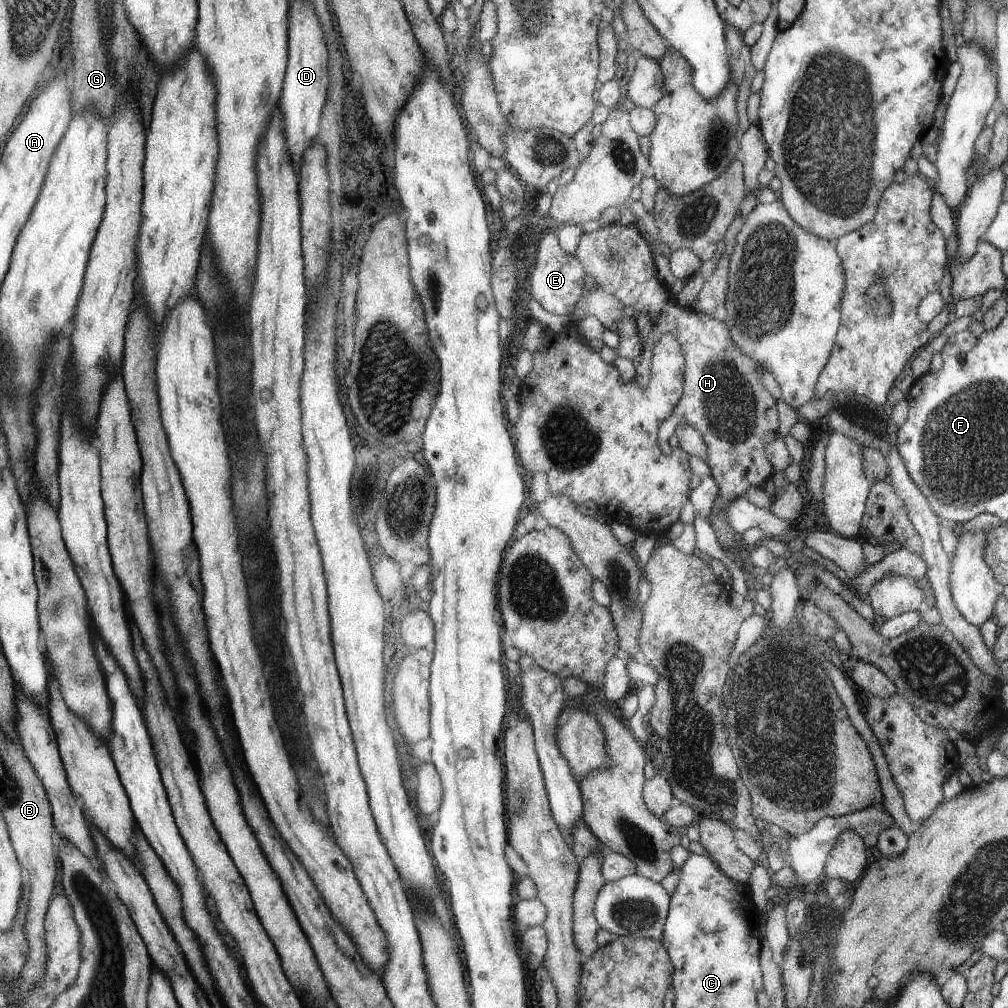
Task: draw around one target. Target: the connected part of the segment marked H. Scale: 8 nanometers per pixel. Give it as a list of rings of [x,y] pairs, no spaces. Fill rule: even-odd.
[[[609,224],[592,232],[582,232],[573,252],[583,266],[584,275],[597,279],[600,288],[623,305],[635,323],[635,334],[642,341],[641,361],[635,368],[634,380],[647,386],[650,379],[650,356],[655,343],[663,335],[671,334],[682,345],[686,357],[687,380],[682,399],[678,401],[675,417],[662,422],[659,441],[666,444],[675,428],[691,426],[701,434],[707,446],[705,464],[711,471],[719,492],[713,502],[713,514],[707,516],[718,545],[722,548],[738,545],[737,535],[723,520],[723,510],[731,500],[742,496],[749,486],[761,486],[772,474],[769,462],[763,456],[763,446],[775,438],[777,412],[775,400],[761,384],[761,366],[743,355],[731,340],[725,322],[714,320],[696,309],[679,308],[664,282],[657,278],[657,268],[651,252],[633,224]],[[625,254],[625,270],[617,270],[615,256]]]

